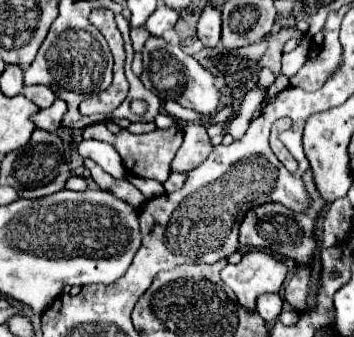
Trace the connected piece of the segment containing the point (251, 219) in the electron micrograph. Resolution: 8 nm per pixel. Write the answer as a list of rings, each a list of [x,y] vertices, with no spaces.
[[[311,169],[305,171],[303,175],[307,191],[311,195],[311,205],[307,211],[303,213],[295,213],[283,205],[259,205],[253,211],[249,211],[241,223],[239,229],[239,243],[241,245],[249,245],[249,247],[261,247],[261,249],[271,249],[275,253],[281,253],[289,259],[293,259],[297,263],[297,275],[293,275],[293,279],[289,281],[289,285],[285,287],[285,299],[287,303],[297,311],[297,313],[305,313],[309,311],[307,307],[307,293],[309,293],[309,281],[311,281],[311,271],[309,271],[309,263],[311,257],[317,249],[317,237],[315,237],[315,221],[319,217],[319,213],[323,211],[323,207],[327,207],[327,203],[323,201],[323,197],[319,197],[319,191],[315,189],[315,181],[313,181],[313,173]]]

